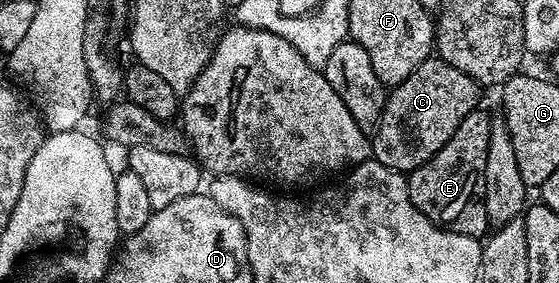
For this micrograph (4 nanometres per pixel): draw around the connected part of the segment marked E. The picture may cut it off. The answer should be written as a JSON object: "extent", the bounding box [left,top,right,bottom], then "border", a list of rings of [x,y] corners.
{"extent":[406,107,492,238],"border":[[[479,107],[469,113],[464,123],[452,131],[452,139],[406,178],[408,195],[425,217],[442,229],[476,238],[481,238],[490,225],[484,207],[484,163],[488,159],[492,117],[484,109]]]}

